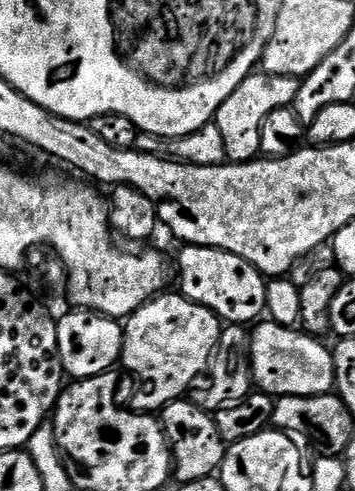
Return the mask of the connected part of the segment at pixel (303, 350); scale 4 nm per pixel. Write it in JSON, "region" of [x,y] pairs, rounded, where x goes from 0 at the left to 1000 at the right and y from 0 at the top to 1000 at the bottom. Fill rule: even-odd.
{"region":[[[744,650],[707,672],[710,774],[735,800],[780,809],[882,809],[938,798],[946,749],[938,713],[876,678],[811,668],[763,650]],[[724,668],[724,670],[721,670]],[[721,670],[721,672],[718,672]]]}

